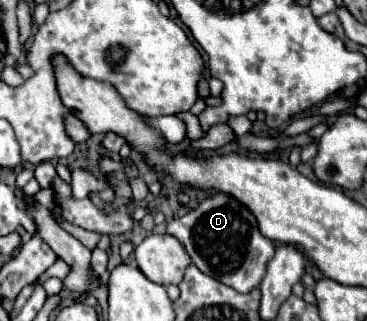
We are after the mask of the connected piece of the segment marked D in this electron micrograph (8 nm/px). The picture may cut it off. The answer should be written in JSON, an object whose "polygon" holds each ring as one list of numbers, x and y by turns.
{"polygon":[[213,193,183,217,169,221,167,233,183,243,201,273,215,277,239,293,249,293,261,283,267,261,275,253,275,243,261,235,255,215,227,193]]}

